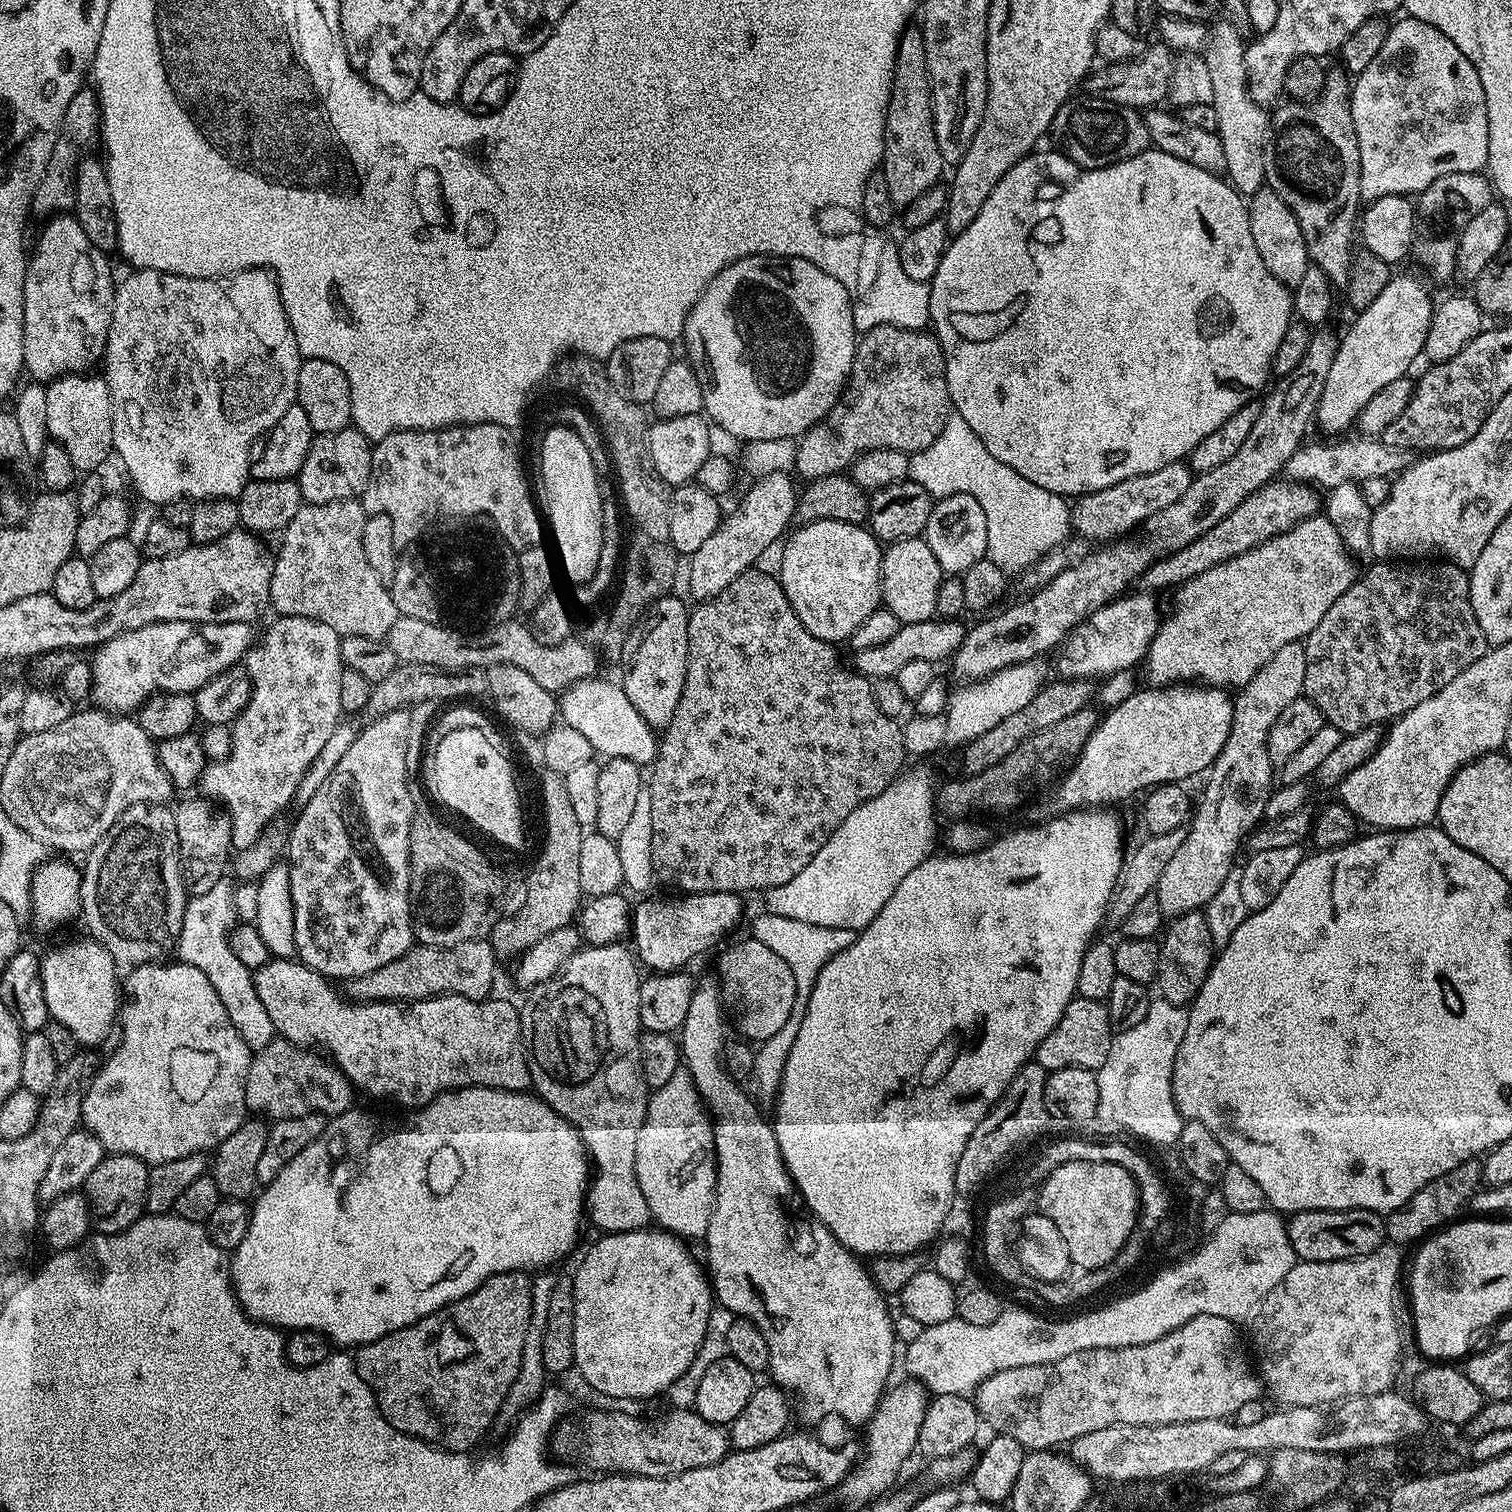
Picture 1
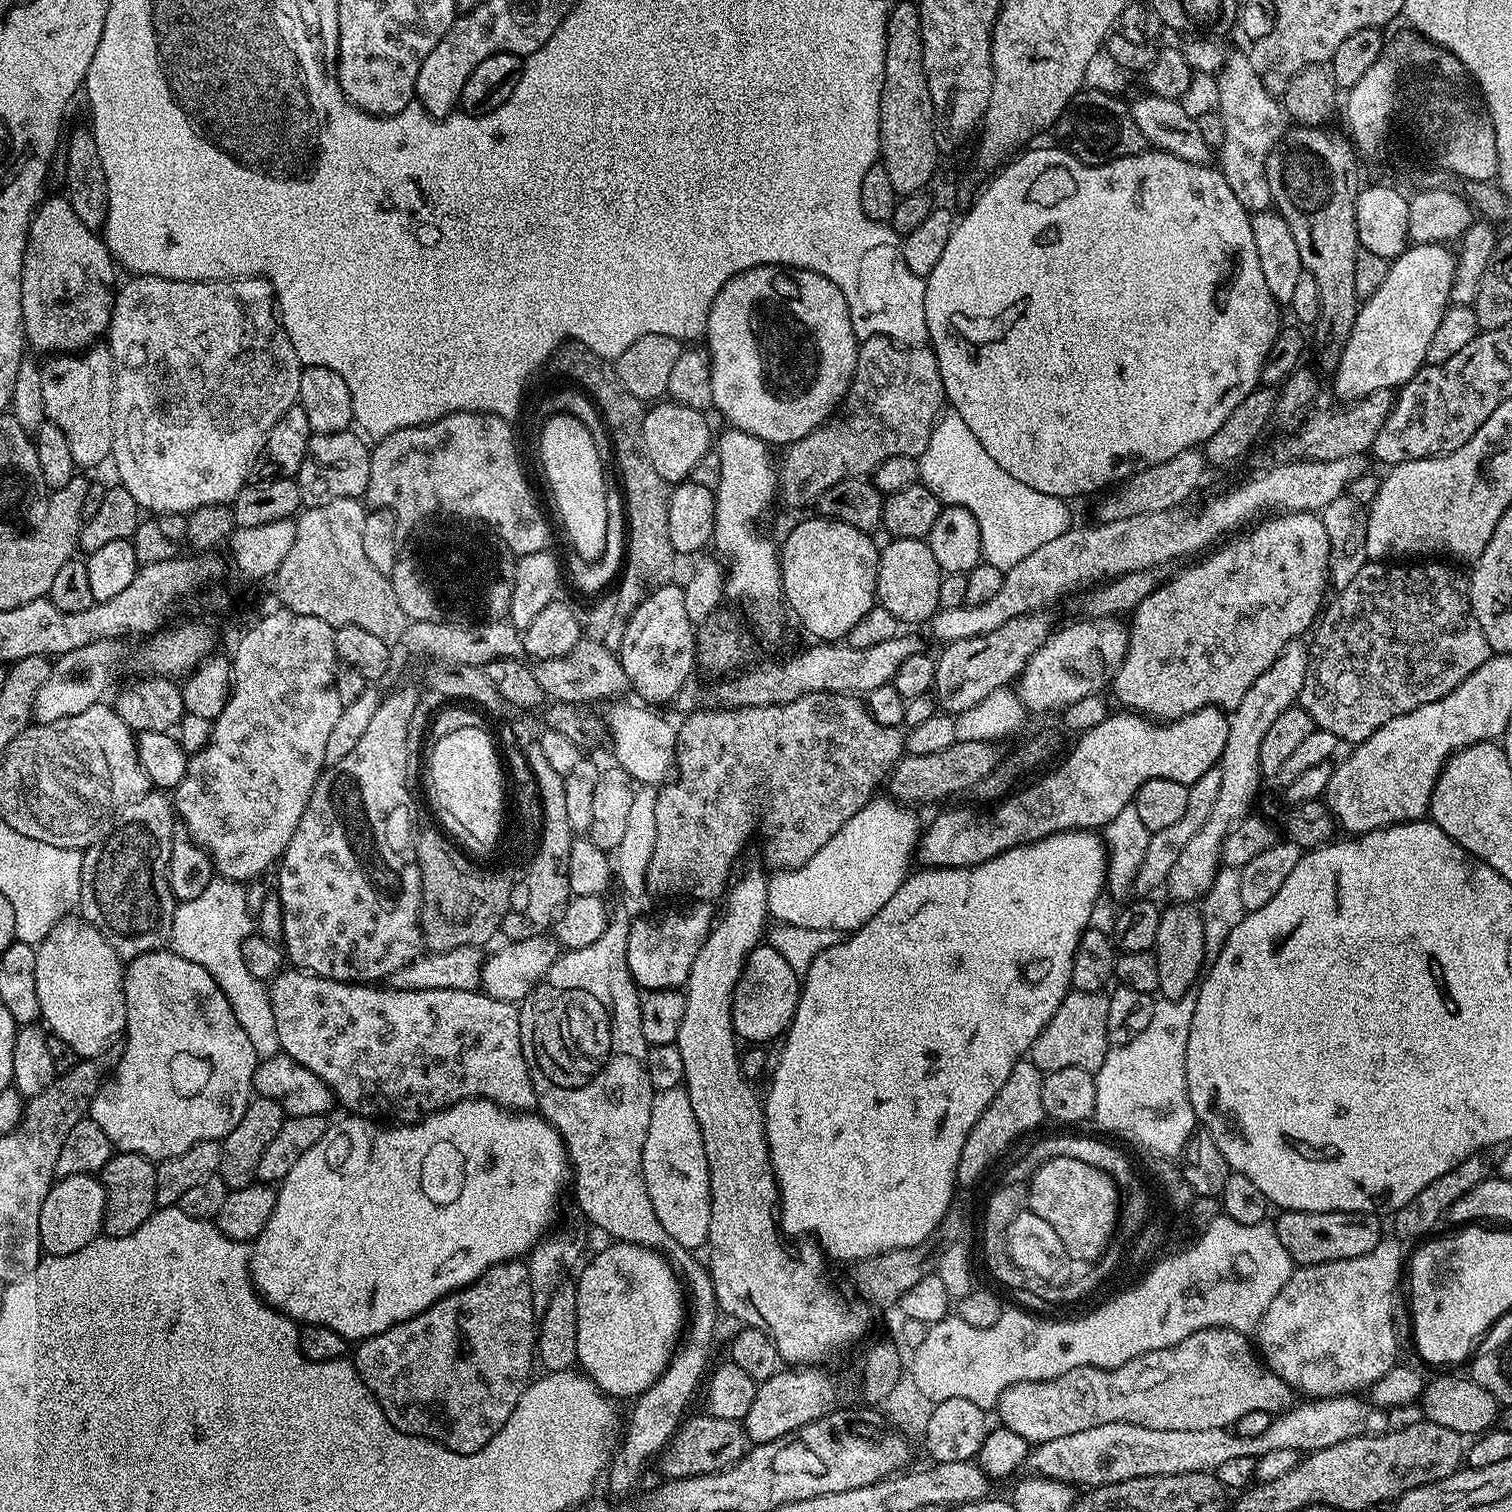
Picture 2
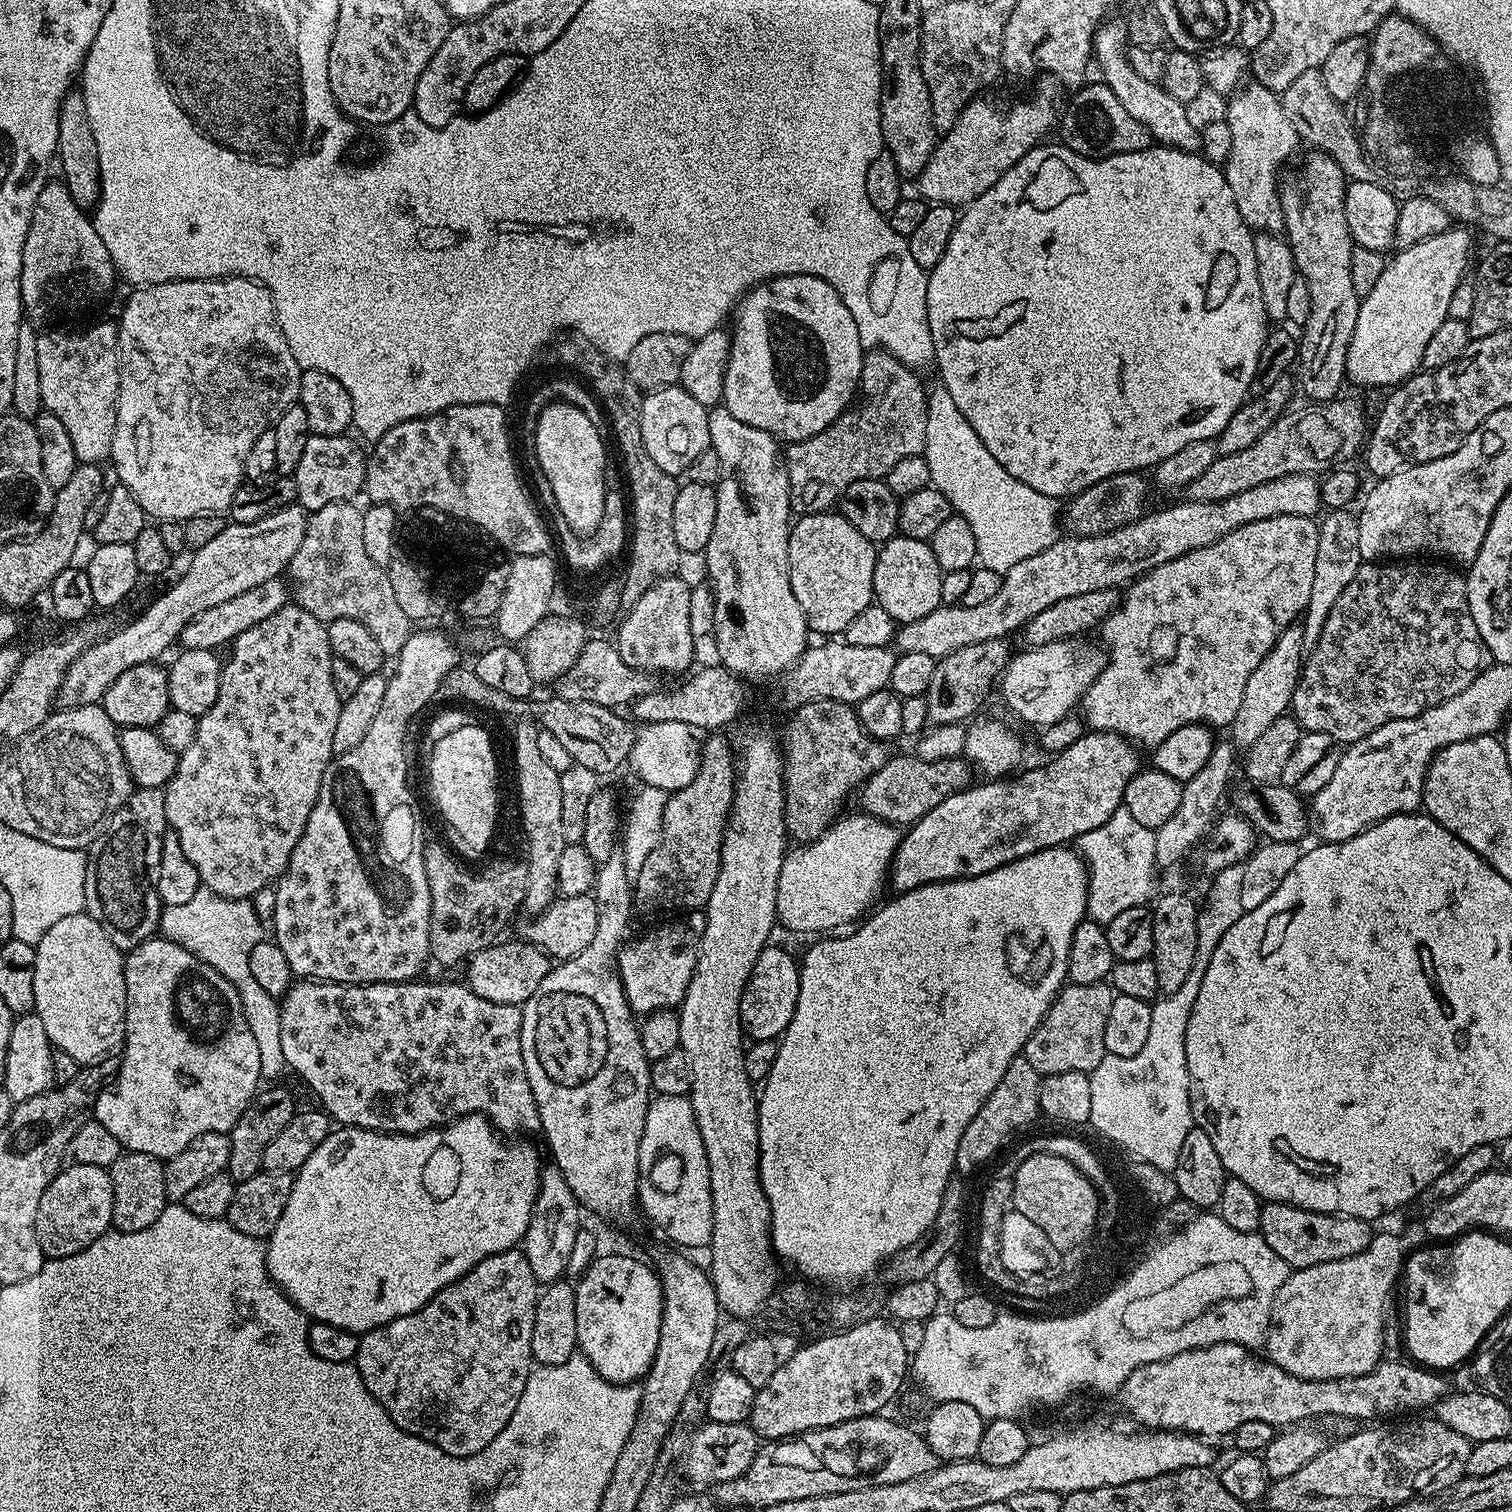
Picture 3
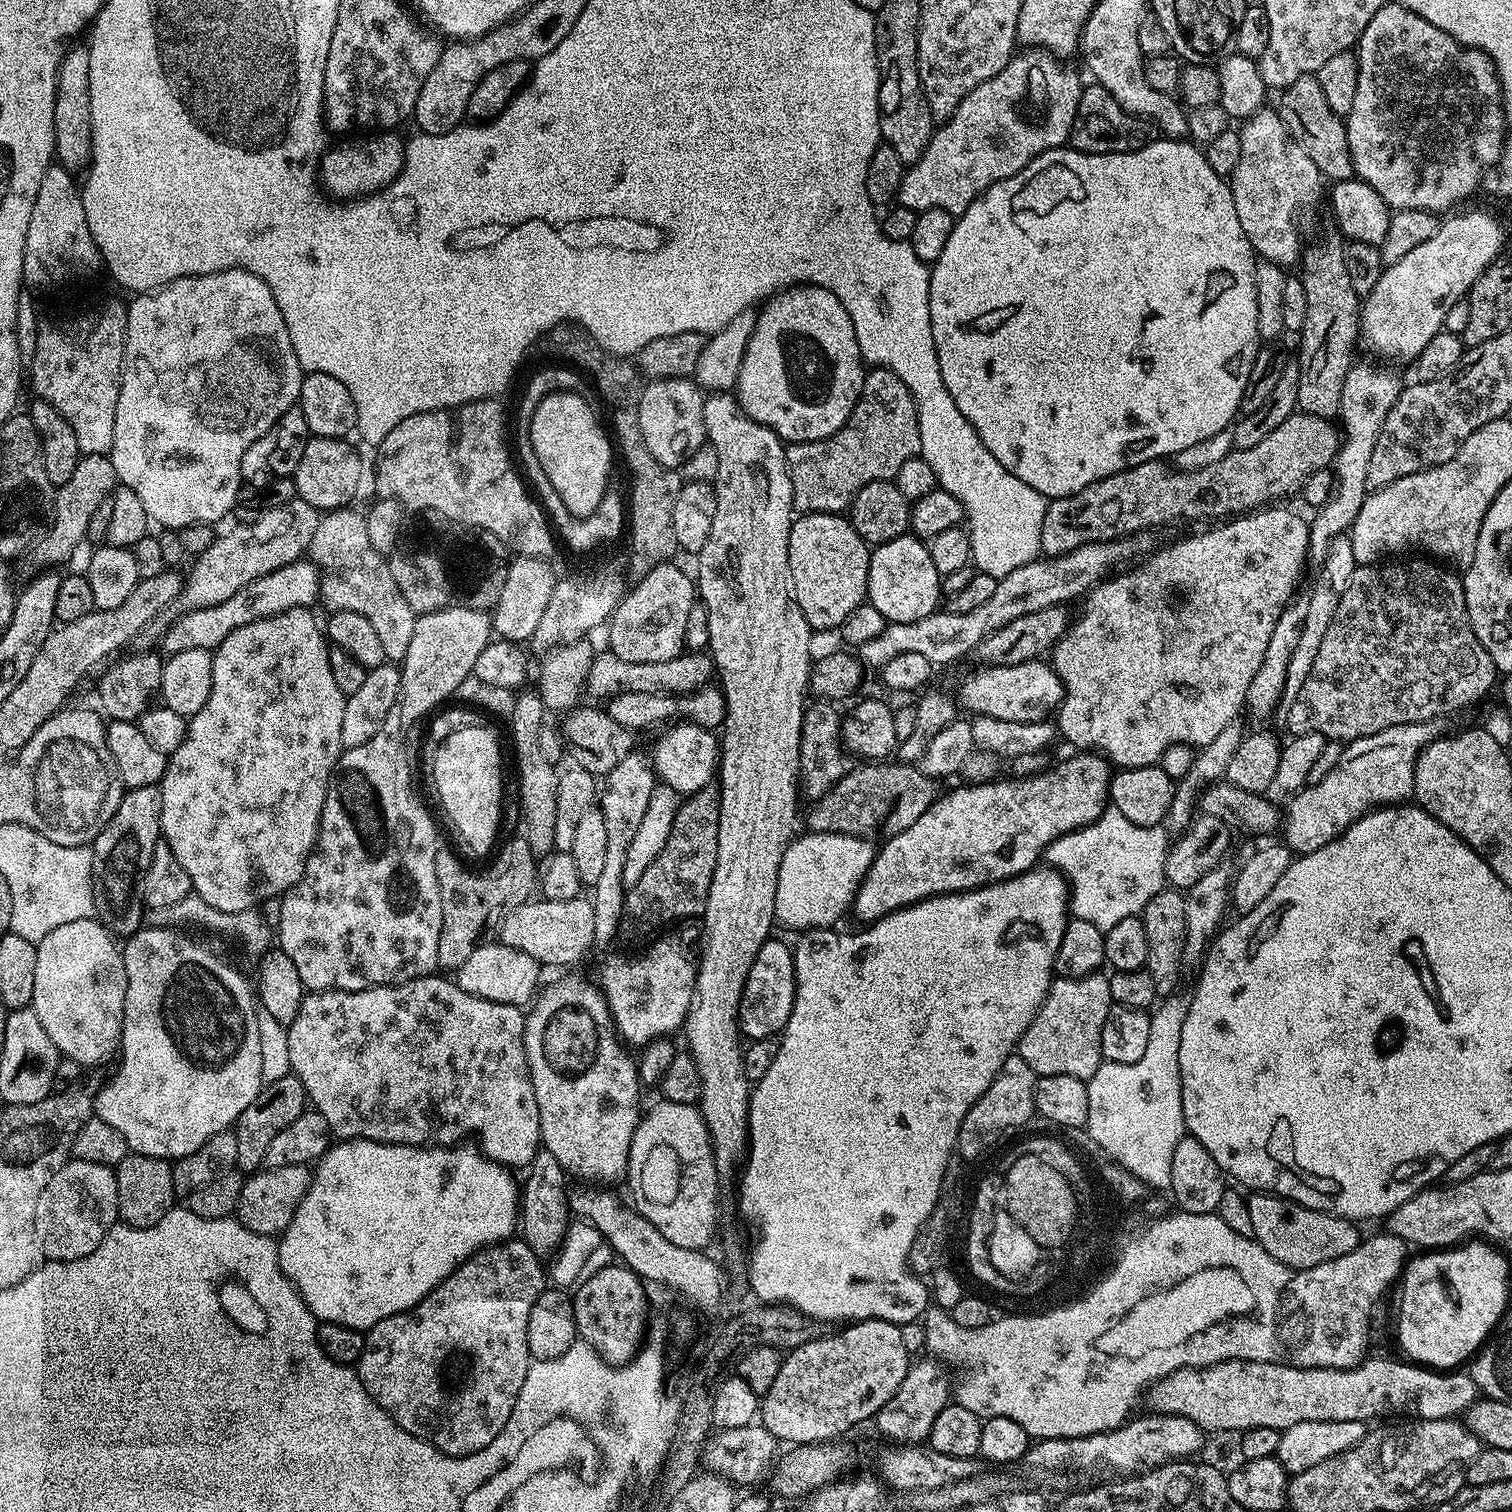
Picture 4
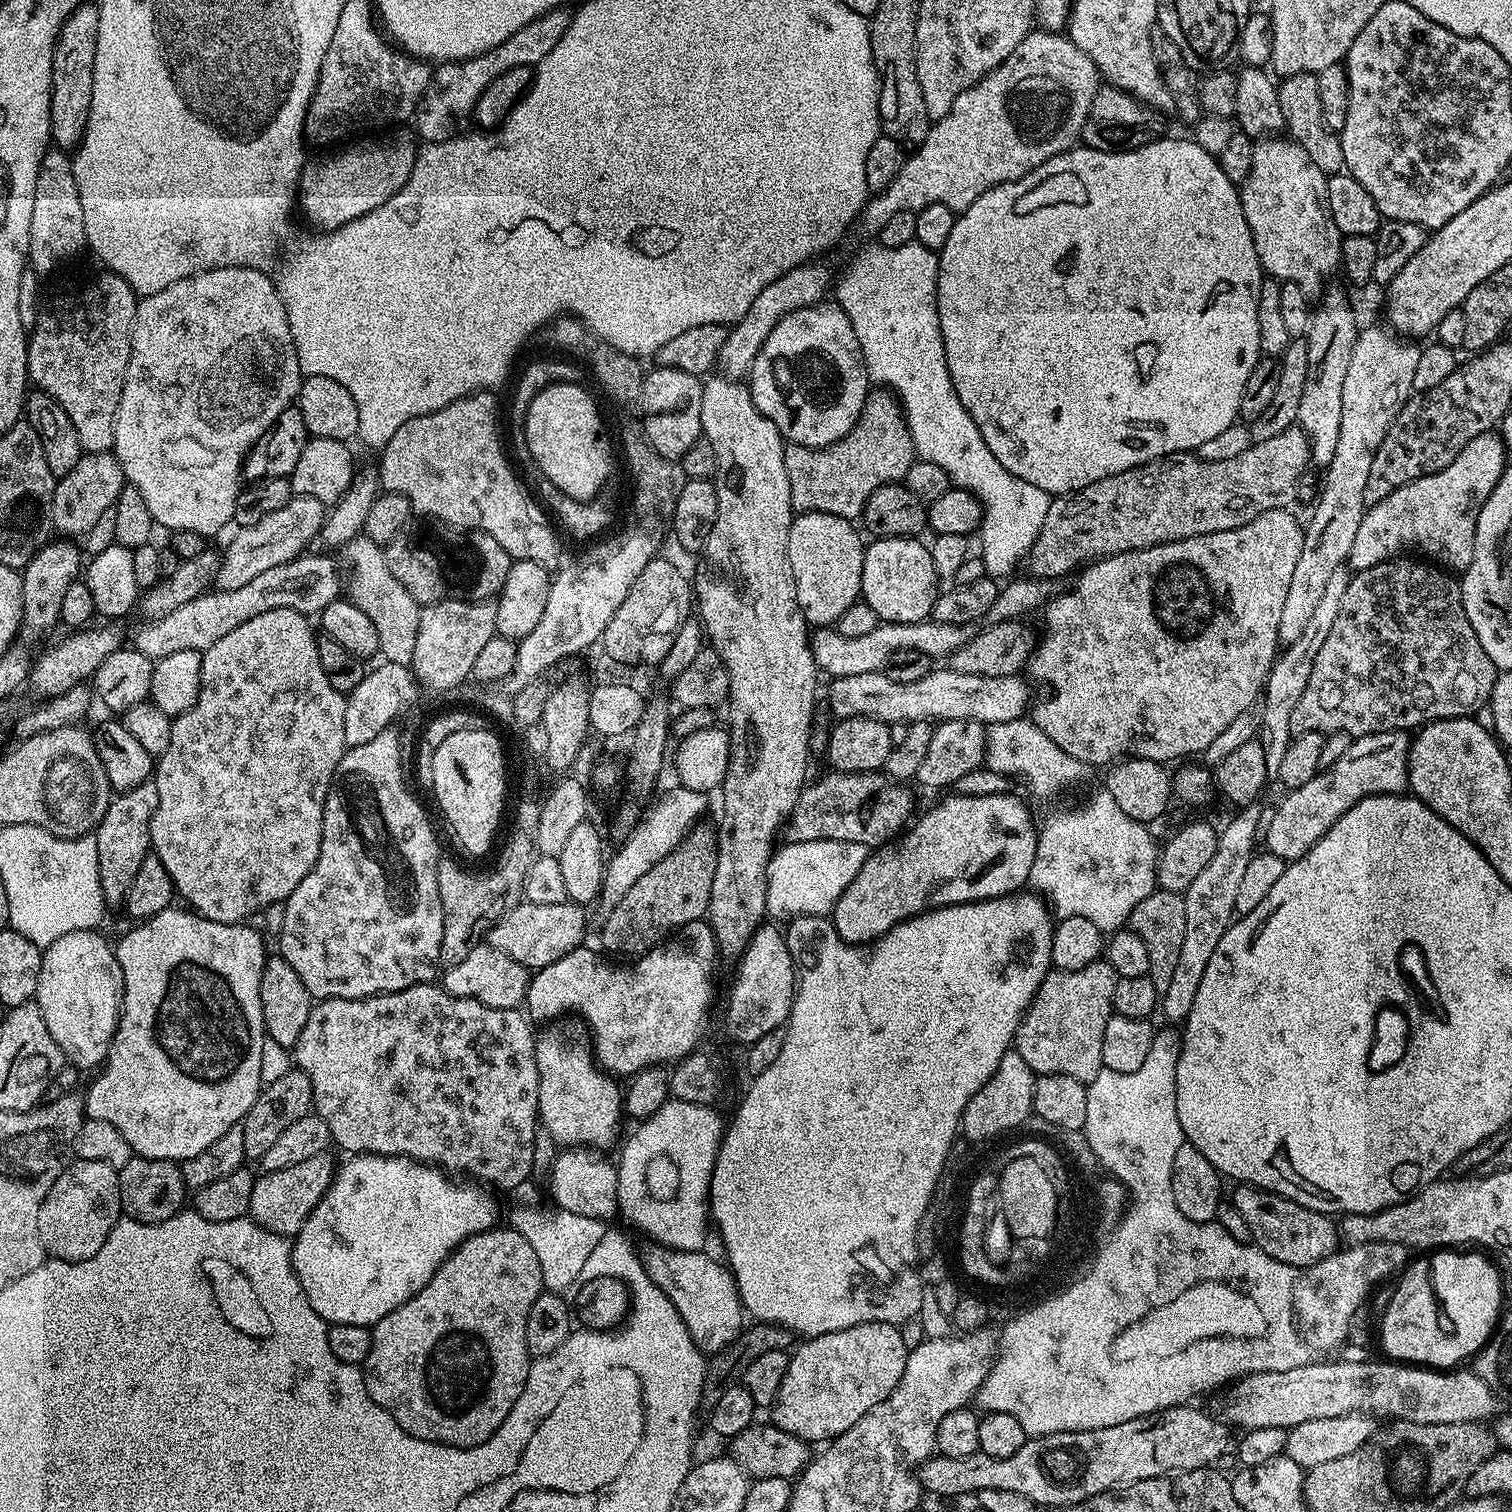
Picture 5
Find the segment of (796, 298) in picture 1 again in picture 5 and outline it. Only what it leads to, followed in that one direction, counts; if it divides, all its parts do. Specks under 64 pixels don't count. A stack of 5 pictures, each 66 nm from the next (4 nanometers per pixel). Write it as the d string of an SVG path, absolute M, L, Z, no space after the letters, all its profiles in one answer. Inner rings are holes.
M835 302L786 314L760 347L746 383L754 406L774 422L785 441L807 448L825 448L850 434L870 391L858 334Z

